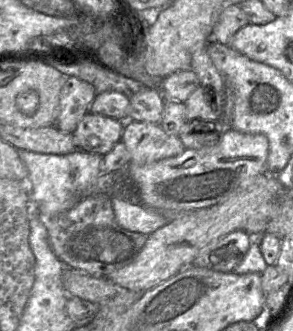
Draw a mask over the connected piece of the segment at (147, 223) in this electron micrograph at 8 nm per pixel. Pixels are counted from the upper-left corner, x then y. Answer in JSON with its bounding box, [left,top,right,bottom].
[111,198,168,235]

